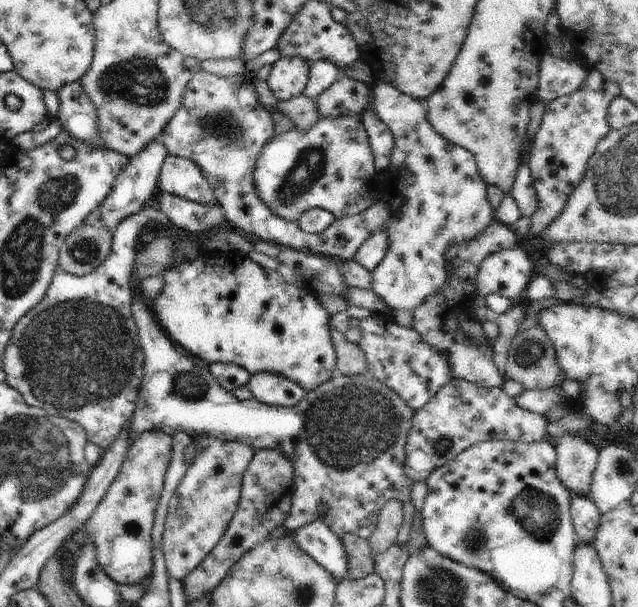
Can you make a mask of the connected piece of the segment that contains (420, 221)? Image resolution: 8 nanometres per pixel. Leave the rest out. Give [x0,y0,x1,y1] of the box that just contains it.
[371,81,496,310]

